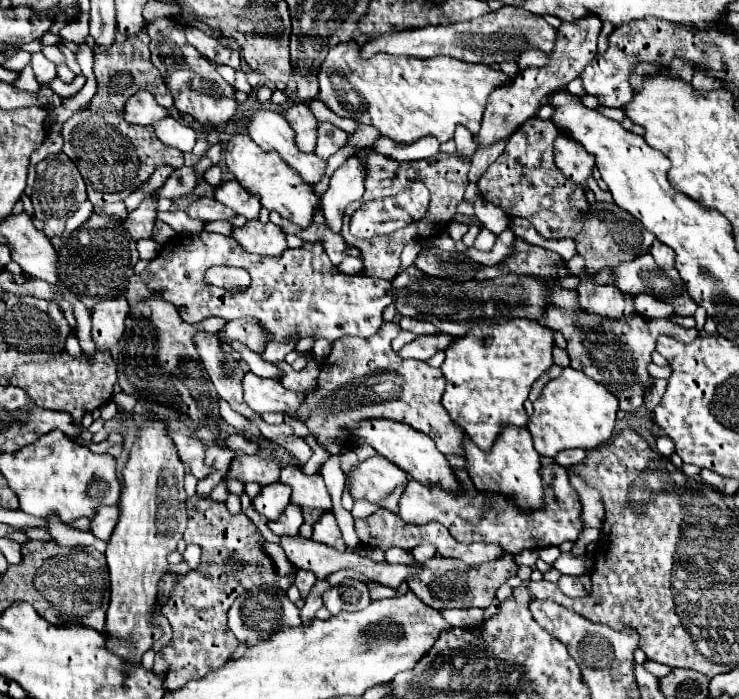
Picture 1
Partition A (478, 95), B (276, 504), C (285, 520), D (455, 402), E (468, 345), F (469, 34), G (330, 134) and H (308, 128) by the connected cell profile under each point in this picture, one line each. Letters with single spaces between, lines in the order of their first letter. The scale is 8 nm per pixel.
A
B
C
D E
F
G
H

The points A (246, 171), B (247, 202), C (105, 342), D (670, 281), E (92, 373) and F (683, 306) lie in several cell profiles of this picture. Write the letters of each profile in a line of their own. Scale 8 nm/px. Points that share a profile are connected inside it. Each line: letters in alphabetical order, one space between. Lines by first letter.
A
B
C
D F
E

